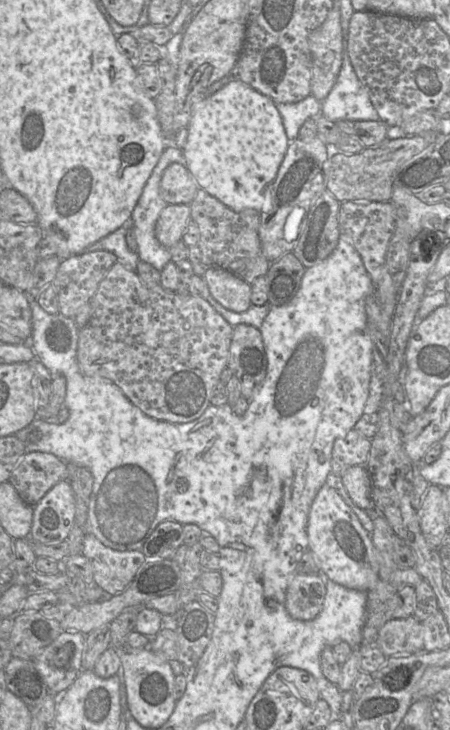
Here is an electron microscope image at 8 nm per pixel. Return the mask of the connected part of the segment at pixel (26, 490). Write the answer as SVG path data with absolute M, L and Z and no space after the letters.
M46 452L26 453L13 469L9 483L20 497L35 506L58 482L68 480L67 463Z

